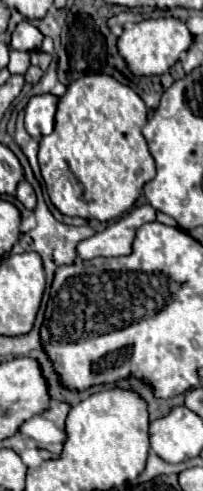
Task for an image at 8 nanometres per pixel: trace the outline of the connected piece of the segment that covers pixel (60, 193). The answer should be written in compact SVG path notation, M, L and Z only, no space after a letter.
M92 73L68 85L68 91L60 97L58 103L54 133L46 135L40 141L40 151L38 151L38 161L42 177L48 187L50 201L56 205L56 209L62 215L112 221L134 205L134 201L142 193L142 185L156 175L154 159L142 135L142 129L146 125L146 115L148 109L140 99L140 95L132 87L116 81L112 75Z

